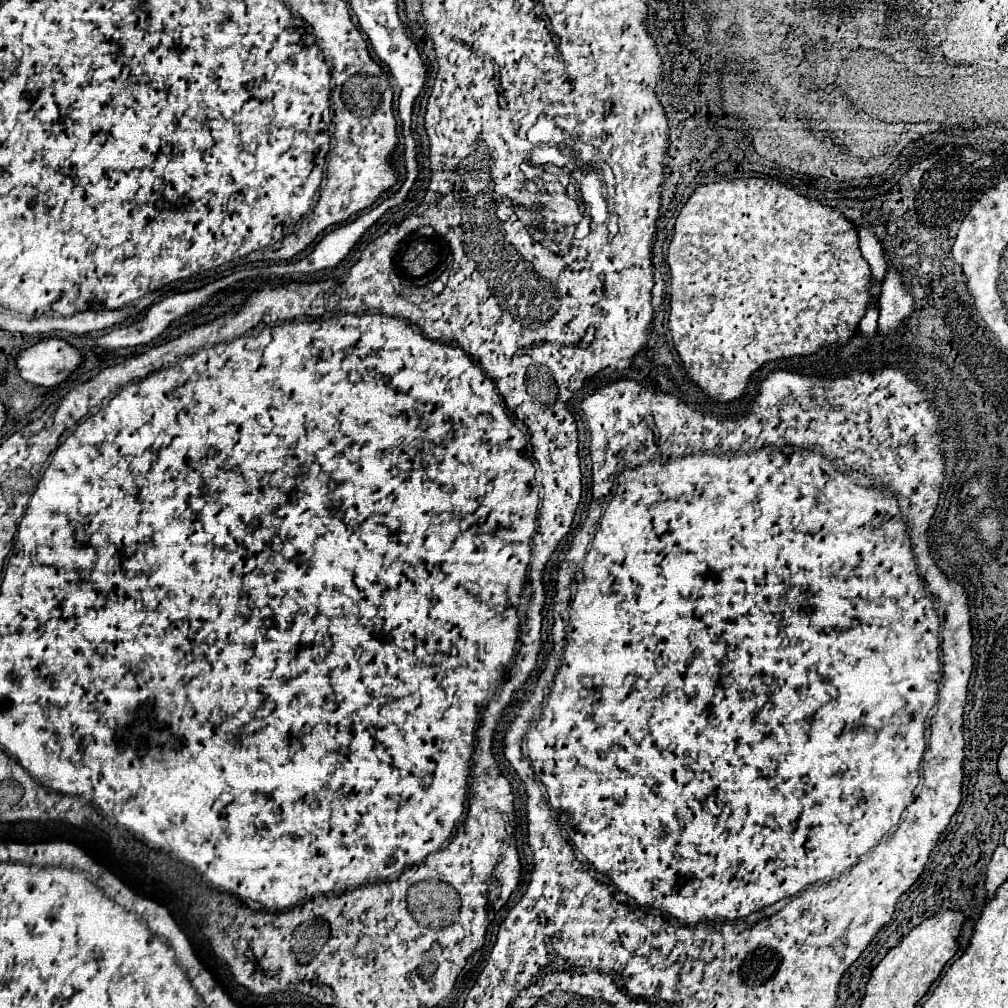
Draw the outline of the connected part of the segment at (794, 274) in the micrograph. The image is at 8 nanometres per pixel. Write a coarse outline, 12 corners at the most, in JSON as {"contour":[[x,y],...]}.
{"contour":[[698,186],[668,246],[688,378],[738,400],[876,306],[856,226]]}

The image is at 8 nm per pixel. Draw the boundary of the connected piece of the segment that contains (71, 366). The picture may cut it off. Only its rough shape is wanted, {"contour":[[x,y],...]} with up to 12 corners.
{"contour":[[60,338],[16,356],[18,376],[56,386],[82,362]]}

